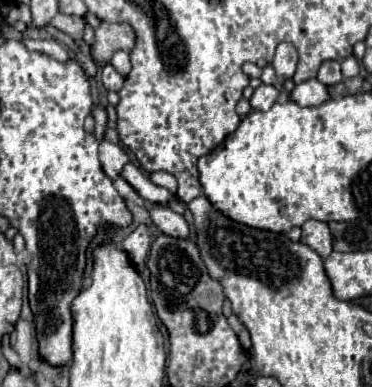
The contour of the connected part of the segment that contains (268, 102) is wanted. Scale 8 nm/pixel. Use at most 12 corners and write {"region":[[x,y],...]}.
{"region":[[261,84],[251,106],[255,110],[269,110],[279,96],[275,86]]}

